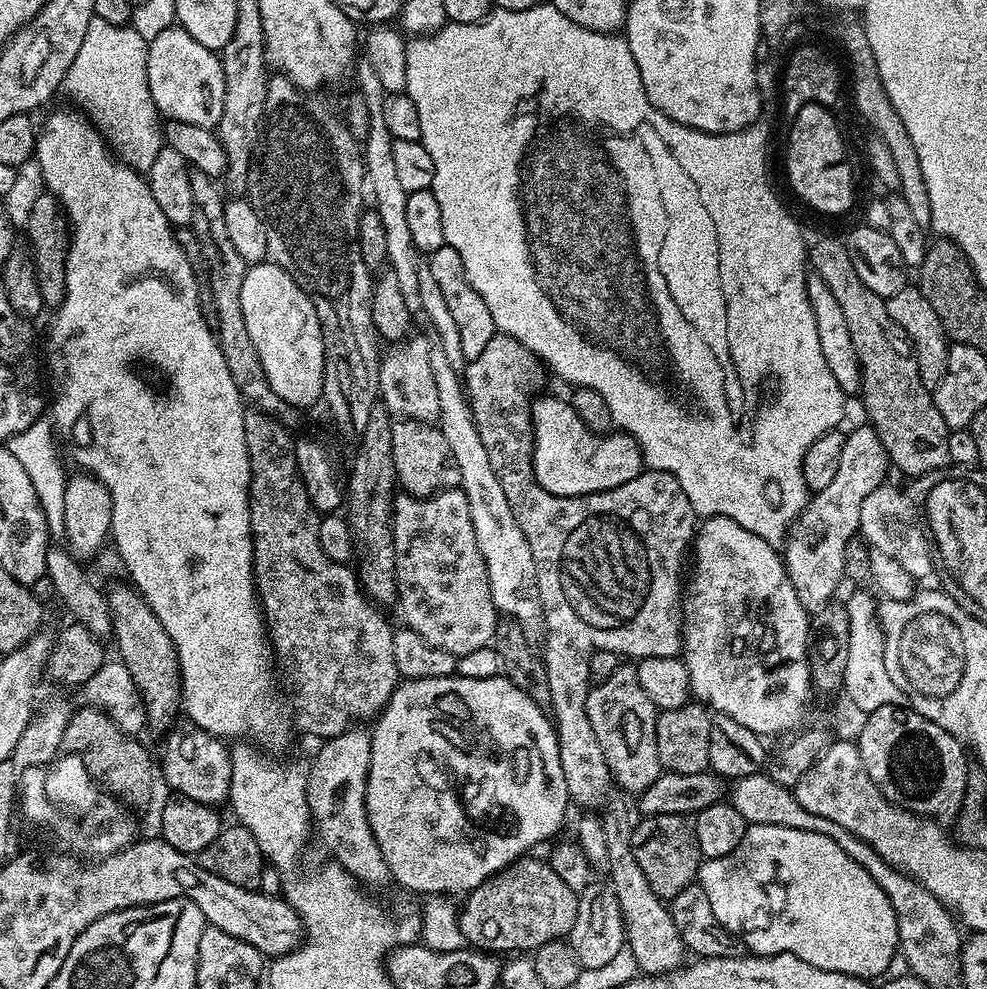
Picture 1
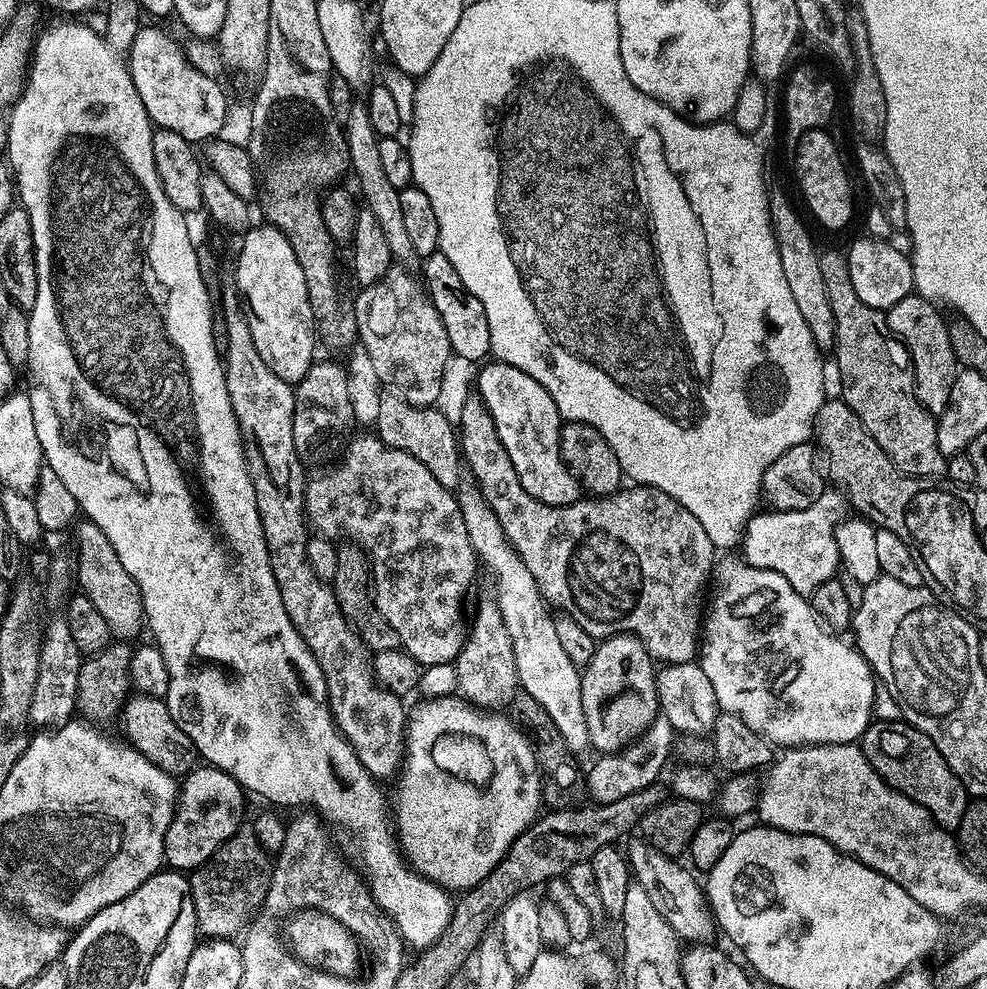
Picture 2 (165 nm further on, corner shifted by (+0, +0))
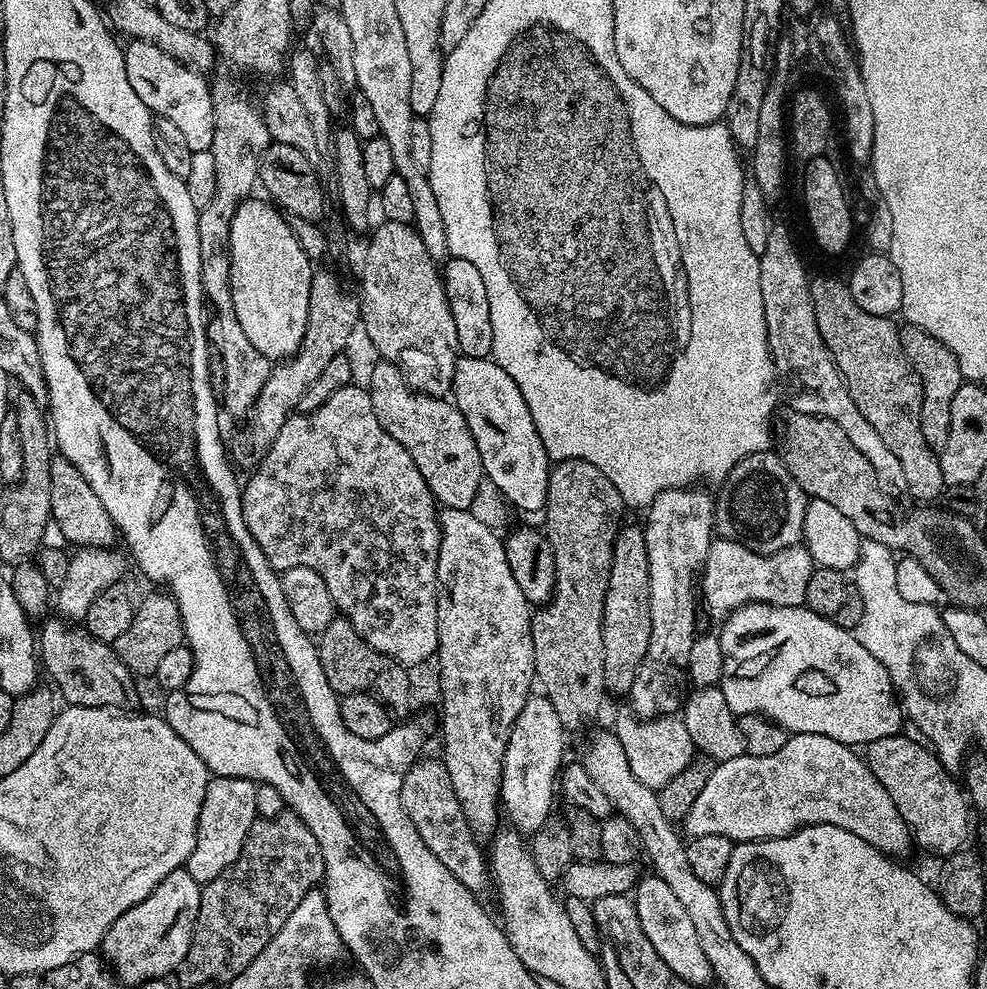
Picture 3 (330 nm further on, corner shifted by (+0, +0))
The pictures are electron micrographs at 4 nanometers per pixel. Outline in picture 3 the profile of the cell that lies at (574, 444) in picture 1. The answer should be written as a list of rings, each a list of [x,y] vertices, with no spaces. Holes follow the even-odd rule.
[[[460,356],[454,366],[450,396],[456,409],[466,418],[470,434],[474,434],[487,483],[495,486],[513,509],[521,508],[524,512],[539,513],[548,502],[550,457],[534,426],[534,418],[526,406],[526,398],[522,398],[522,390],[518,390],[514,378],[510,378],[510,374],[506,374],[506,370],[498,366],[495,359]]]

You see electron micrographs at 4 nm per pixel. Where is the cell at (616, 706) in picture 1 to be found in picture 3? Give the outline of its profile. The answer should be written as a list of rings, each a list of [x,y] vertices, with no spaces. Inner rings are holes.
[[[625,523],[616,533],[612,564],[608,567],[608,593],[604,595],[602,618],[602,662],[609,693],[631,693],[636,668],[642,666],[650,646],[650,606],[648,605],[648,555],[643,527]]]

